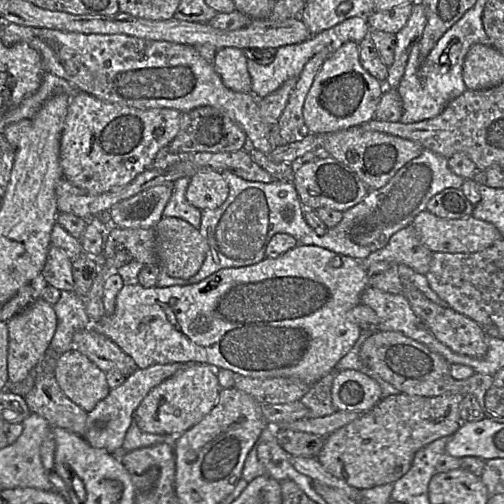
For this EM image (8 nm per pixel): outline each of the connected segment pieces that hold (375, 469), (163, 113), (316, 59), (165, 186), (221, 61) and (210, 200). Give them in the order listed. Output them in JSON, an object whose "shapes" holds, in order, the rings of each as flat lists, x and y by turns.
{"shapes":[[[400,392,383,398,358,419,327,435,316,458,326,471,359,490,393,484,409,470,418,450,439,438,452,436,458,430,462,423,459,406,463,397,458,393,425,397]],[[77,92,70,100,60,141,60,165,63,178,91,193,105,193,130,183,154,162,157,153,167,147,180,129,181,112,173,109,140,110,102,101]],[[322,49,304,66,296,86,292,90,282,115,277,121,280,145,298,141,301,132,306,130,303,120,303,105,313,81,324,62,331,56,328,49]],[[164,182,116,203,109,210,110,225,120,228,154,228,163,217,163,210,173,189,174,182]],[[226,47,216,53,213,65,227,88,235,92,250,93,252,82,247,61,242,49]],[[205,167,190,177,185,197,199,210,215,210,226,201,228,194,229,186,222,173]]]}

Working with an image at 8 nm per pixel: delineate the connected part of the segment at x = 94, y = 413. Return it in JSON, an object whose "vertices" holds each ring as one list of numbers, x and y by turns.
{"vertices":[[170,363,153,365,145,369,136,369,126,377,122,385,110,390,108,395,87,413,84,440,94,448,103,449,110,454,119,456,125,434,133,422,133,415,146,395,157,385,173,376,175,373,191,364,199,363]]}

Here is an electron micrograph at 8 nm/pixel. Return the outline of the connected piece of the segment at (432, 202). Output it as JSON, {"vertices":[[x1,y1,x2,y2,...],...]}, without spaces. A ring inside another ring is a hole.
{"vertices":[[447,188,433,196,426,205,426,211,445,219,461,219,472,215,474,205,461,189]]}

